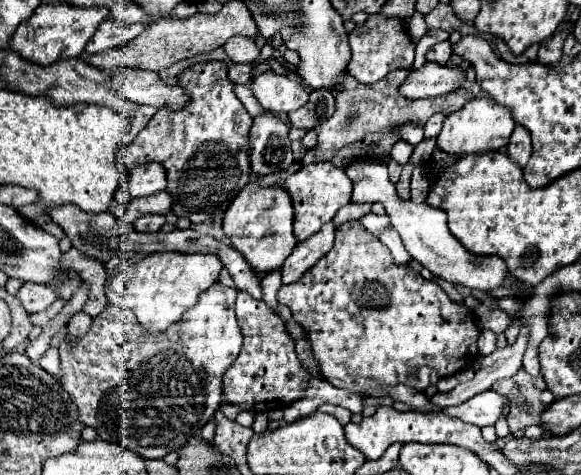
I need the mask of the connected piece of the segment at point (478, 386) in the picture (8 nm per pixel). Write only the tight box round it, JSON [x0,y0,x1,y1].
[430,329,528,409]

